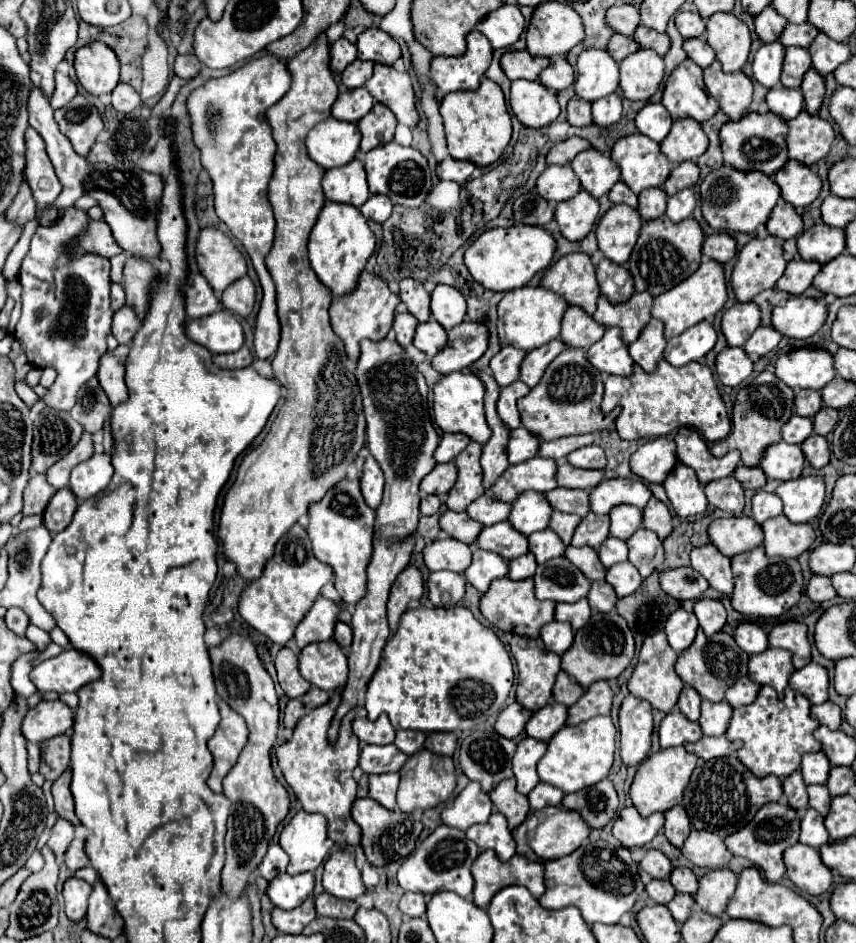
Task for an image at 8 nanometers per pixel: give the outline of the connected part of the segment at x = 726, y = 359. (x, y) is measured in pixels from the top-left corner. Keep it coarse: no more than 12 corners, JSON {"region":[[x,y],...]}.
{"region":[[725,348],[715,362],[725,386],[737,388],[753,372],[743,348]]}

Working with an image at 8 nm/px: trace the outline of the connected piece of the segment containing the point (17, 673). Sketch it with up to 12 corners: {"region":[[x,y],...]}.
{"region":[[15,660],[11,686],[15,694],[29,698],[35,692],[29,672],[33,660]]}

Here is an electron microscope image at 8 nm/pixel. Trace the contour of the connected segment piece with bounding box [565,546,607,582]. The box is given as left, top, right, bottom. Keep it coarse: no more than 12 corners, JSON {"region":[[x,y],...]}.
{"region":[[569,546],[567,556],[591,582],[605,580],[593,548]]}

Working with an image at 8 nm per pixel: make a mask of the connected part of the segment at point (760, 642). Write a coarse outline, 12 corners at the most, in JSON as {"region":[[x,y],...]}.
{"region":[[753,622],[735,630],[737,644],[747,654],[767,650],[767,634]]}

